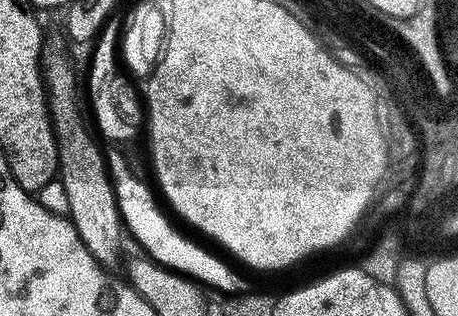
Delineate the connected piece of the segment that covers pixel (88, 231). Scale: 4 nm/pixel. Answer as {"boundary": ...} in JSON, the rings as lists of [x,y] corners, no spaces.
{"boundary":[[[53,48],[44,53],[43,56],[43,79],[45,90],[49,101],[49,118],[53,122],[53,133],[57,136],[57,163],[59,165],[59,179],[65,198],[64,207],[69,207],[67,211],[68,219],[73,221],[75,230],[79,238],[83,238],[83,246],[91,250],[91,254],[104,268],[116,269],[117,259],[121,256],[121,232],[123,236],[123,225],[121,223],[121,211],[117,208],[117,199],[113,193],[113,183],[109,180],[109,165],[106,153],[101,153],[97,149],[97,144],[93,141],[94,133],[85,129],[85,120],[81,117],[81,108],[77,105],[77,76],[73,73],[75,64],[68,55],[65,56],[59,49]]]}

